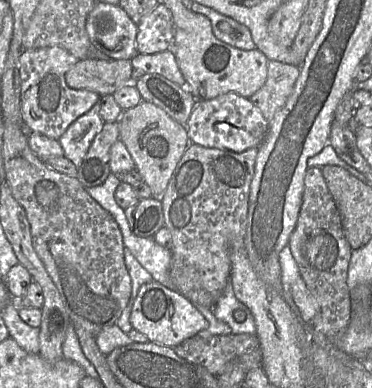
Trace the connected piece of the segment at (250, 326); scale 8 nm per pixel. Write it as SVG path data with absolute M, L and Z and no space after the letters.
M230 279L223 294L215 304L214 315L218 320L228 324L234 335L256 335L253 315L248 307L235 297Z

